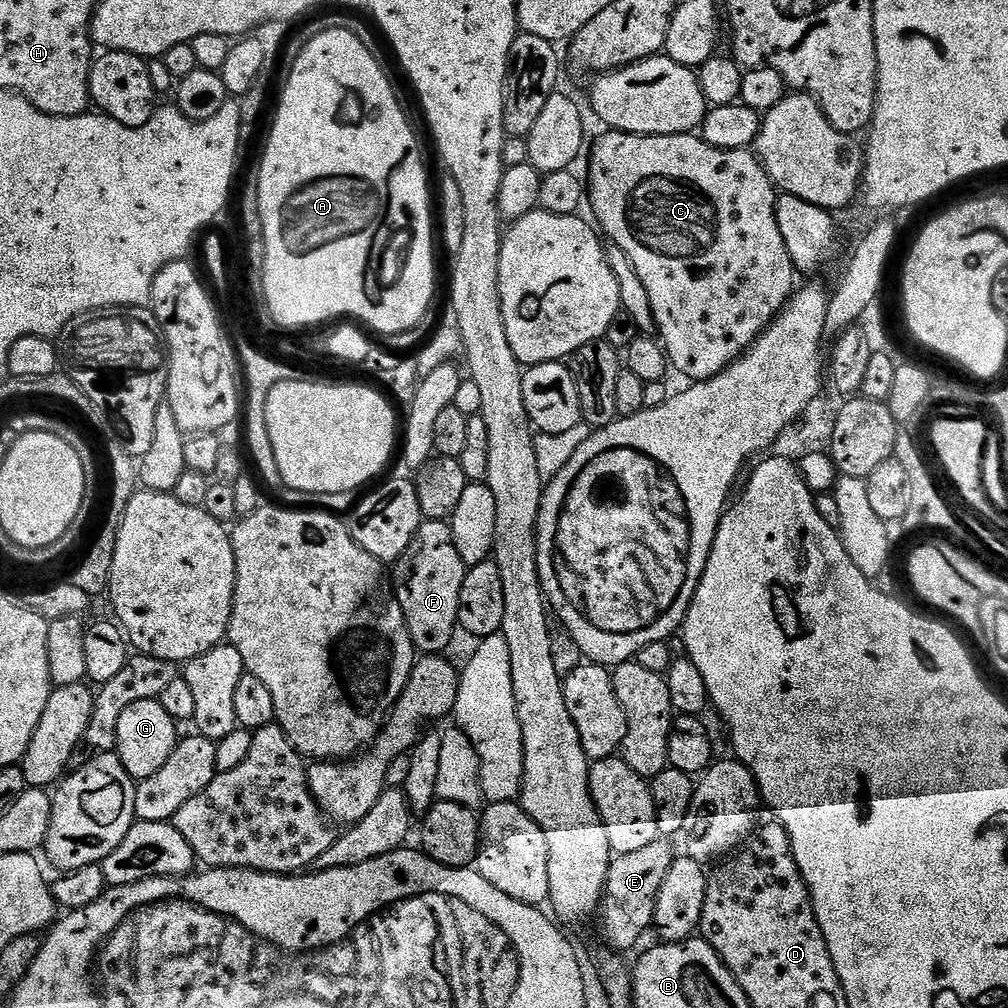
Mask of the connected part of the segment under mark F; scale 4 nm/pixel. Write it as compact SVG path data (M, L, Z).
M440 520L423 523L394 571L401 580L396 598L406 609L413 645L424 654L443 653L452 635L458 632L461 588L467 572L452 540L451 527Z

